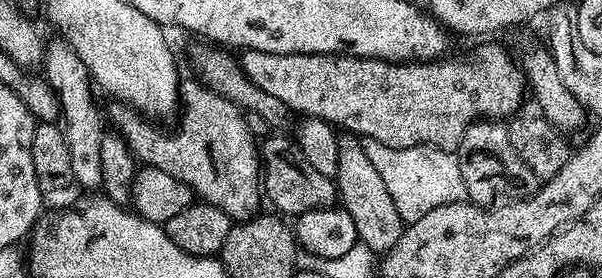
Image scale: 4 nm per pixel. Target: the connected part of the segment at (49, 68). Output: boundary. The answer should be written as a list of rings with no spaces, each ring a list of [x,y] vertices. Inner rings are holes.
[[[54,38],[45,47],[45,57],[42,63],[45,81],[51,84],[59,98],[60,126],[66,136],[66,144],[70,150],[70,160],[74,169],[73,181],[84,188],[97,189],[101,185],[100,155],[102,140],[106,134],[102,129],[102,120],[94,106],[92,90],[94,86],[91,74],[77,56],[71,45],[61,38]]]

